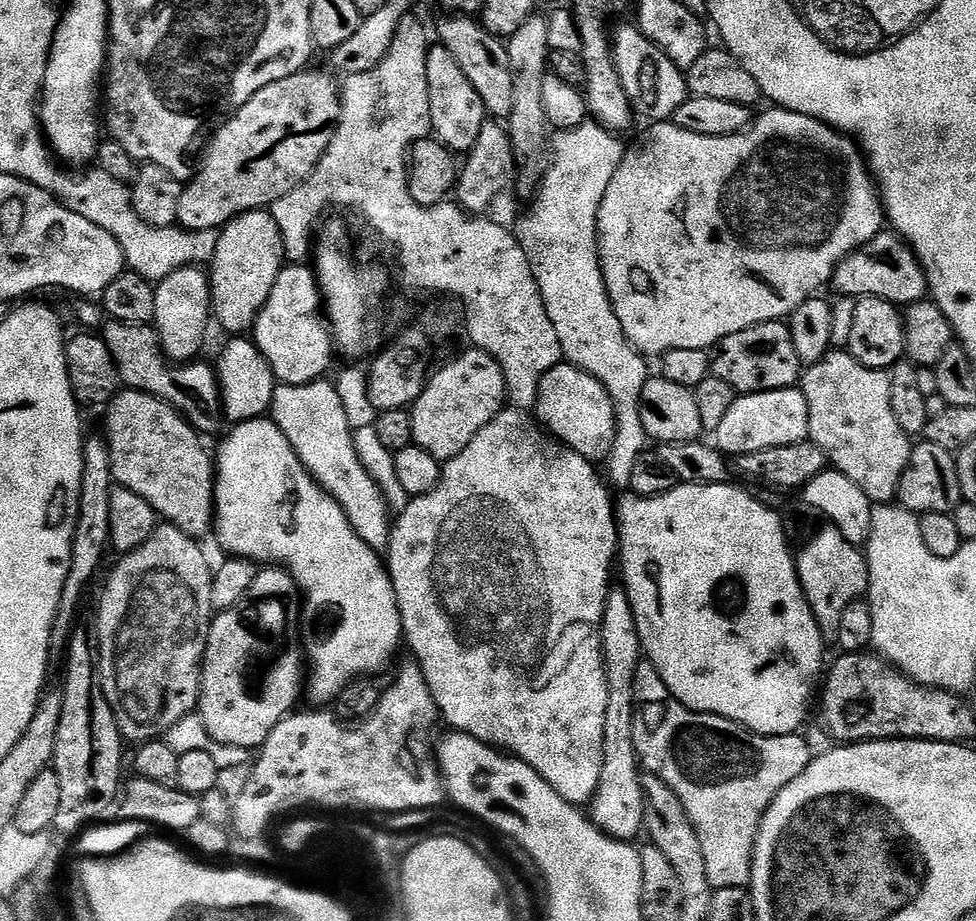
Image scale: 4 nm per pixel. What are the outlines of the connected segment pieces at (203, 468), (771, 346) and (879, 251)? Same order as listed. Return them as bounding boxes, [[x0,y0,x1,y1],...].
[[102,390,216,538],[711,320,802,394],[830,230,929,306]]

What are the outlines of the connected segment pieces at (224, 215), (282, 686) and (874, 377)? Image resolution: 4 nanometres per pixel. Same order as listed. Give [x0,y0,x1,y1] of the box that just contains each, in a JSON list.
[[176,71,340,232],[198,566,306,750],[802,350,914,505]]

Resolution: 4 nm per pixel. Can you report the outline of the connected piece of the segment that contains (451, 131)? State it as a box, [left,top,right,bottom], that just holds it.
[426,46,486,154]

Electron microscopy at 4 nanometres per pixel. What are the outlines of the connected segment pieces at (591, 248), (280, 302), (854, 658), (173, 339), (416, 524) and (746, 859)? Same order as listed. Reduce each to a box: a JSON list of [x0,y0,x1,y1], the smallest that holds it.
[[514,122,650,490],[254,264,334,386],[818,652,958,745],[152,267,213,364],[386,410,620,806],[634,662,814,890]]

